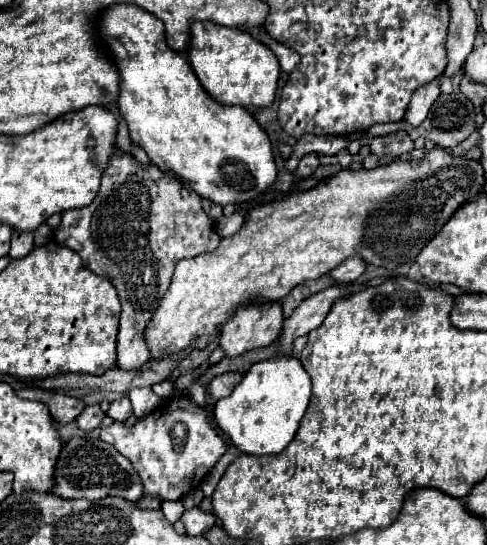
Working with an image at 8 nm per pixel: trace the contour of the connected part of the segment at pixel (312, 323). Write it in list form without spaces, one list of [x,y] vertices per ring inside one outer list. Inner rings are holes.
[[[332,285],[316,295],[310,295],[308,299],[304,299],[296,311],[292,313],[292,317],[288,317],[284,321],[284,335],[282,335],[282,347],[280,353],[288,355],[292,353],[292,341],[300,335],[308,335],[312,329],[316,329],[322,319],[326,317],[326,313],[330,311],[330,307],[334,305],[334,301],[346,297],[348,291],[342,285]]]

